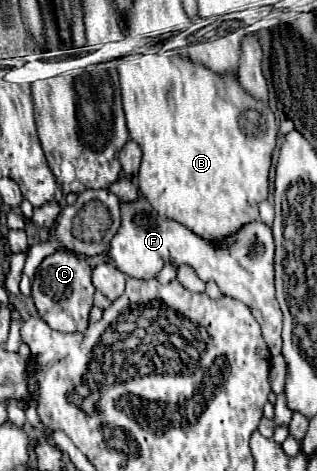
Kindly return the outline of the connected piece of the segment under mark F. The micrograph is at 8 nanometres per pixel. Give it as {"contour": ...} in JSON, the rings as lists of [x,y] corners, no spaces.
{"contour":[[[145,198],[121,204],[121,218],[123,226],[119,228],[119,234],[115,234],[115,238],[111,240],[109,248],[109,258],[115,262],[115,266],[131,278],[155,278],[167,262],[171,262],[173,266],[189,264],[203,282],[213,280],[217,282],[217,286],[225,296],[245,302],[251,308],[253,316],[259,320],[263,328],[263,338],[271,350],[271,378],[283,378],[283,380],[271,380],[271,388],[275,394],[283,392],[285,386],[285,358],[281,354],[283,316],[275,300],[275,288],[273,288],[271,228],[265,222],[255,220],[243,224],[235,234],[211,242],[197,236],[187,226],[175,220],[159,218],[159,214],[151,208],[151,204]]]}

